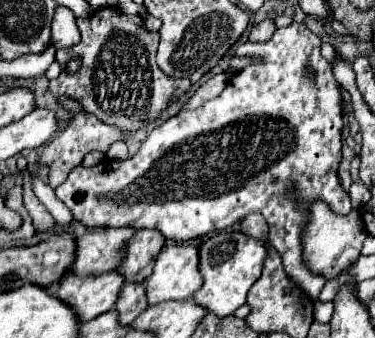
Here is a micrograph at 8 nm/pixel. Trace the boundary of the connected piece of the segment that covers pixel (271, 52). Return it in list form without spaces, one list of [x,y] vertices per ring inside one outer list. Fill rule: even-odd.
[[[293,21],[273,33],[267,43],[243,43],[237,47],[237,57],[251,57],[259,63],[243,67],[229,77],[223,93],[195,111],[179,113],[155,127],[133,157],[123,161],[101,161],[95,167],[77,165],[69,171],[63,185],[57,187],[57,197],[69,207],[73,217],[87,227],[135,227],[157,229],[165,239],[189,241],[211,231],[221,231],[243,221],[249,213],[261,213],[269,226],[268,241],[283,257],[283,267],[289,277],[317,301],[325,277],[313,273],[301,255],[301,239],[309,223],[309,201],[323,201],[337,215],[353,211],[349,193],[339,181],[341,165],[341,85],[337,83],[331,63],[319,51],[321,39],[307,31],[303,23]],[[305,67],[313,67],[315,79],[305,79]]]

